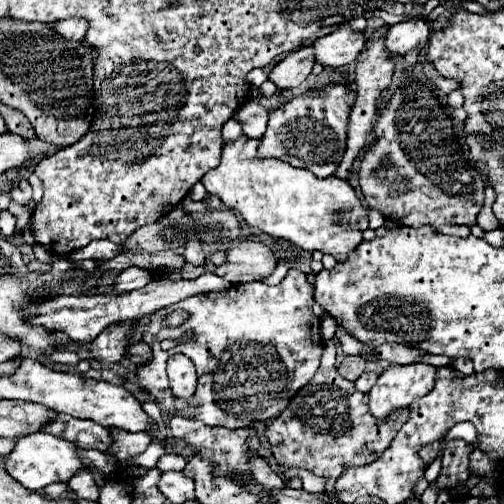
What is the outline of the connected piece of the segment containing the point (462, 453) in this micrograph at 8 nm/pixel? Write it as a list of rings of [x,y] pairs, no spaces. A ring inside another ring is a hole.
[[[453,440],[447,444],[443,452],[443,468],[435,482],[437,490],[451,488],[457,482],[465,482],[469,478],[469,452],[471,450],[473,446],[463,440]]]

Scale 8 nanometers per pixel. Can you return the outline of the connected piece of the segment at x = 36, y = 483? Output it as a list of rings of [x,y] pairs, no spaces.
[[[47,432],[27,434],[27,438],[17,438],[13,450],[5,456],[5,470],[29,490],[41,490],[51,482],[67,482],[83,462],[75,454],[75,446]]]

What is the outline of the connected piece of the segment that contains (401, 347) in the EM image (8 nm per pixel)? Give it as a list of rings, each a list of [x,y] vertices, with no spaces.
[[[381,344],[375,348],[375,356],[381,360],[387,360],[391,364],[413,364],[417,362],[425,352],[405,346],[405,344]]]

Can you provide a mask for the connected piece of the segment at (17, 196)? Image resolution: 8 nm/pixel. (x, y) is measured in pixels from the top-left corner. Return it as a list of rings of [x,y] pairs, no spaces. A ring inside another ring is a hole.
[[[25,178],[13,184],[13,188],[11,188],[11,198],[13,198],[17,204],[23,204],[23,206],[27,206],[27,204],[31,202],[31,186],[29,186],[29,182],[27,182]]]

